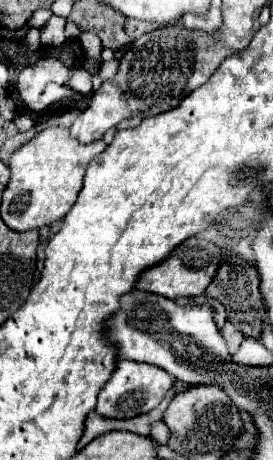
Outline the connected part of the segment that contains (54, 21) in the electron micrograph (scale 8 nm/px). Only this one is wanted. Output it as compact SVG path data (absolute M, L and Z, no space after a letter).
M51 16L51 20L41 30L41 44L61 46L65 42L65 18Z

